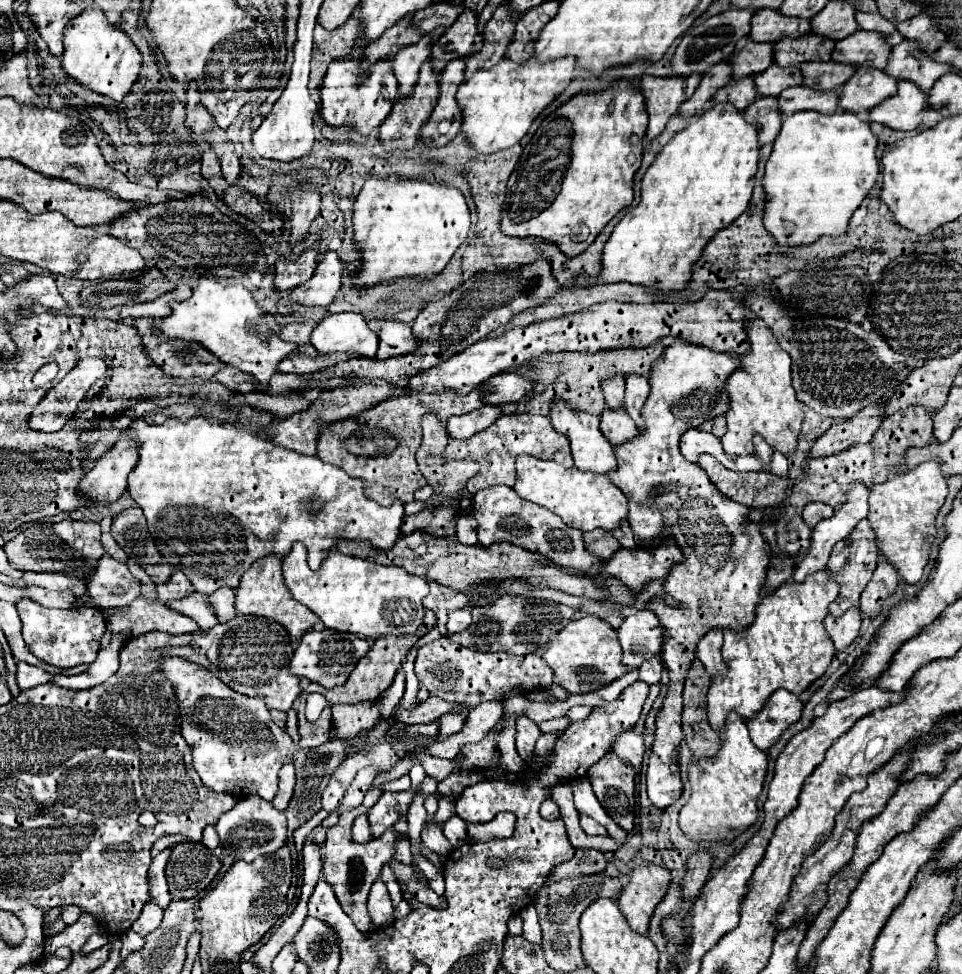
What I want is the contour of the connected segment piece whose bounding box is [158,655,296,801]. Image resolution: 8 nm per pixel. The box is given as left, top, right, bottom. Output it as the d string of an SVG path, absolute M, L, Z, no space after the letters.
M176 655L160 657L158 659L162 675L174 685L176 699L180 705L180 717L182 717L182 737L190 745L194 755L194 769L200 775L202 783L216 791L216 793L230 793L234 797L248 797L250 793L258 793L262 799L272 801L278 791L278 771L284 763L292 761L296 743L290 739L290 735L280 729L266 707L266 703L258 697L240 695L228 685L224 685L218 677L214 677L212 671Z

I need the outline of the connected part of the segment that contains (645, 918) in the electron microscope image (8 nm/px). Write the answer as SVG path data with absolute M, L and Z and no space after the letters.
M640 863L632 869L628 885L620 891L618 907L634 931L646 933L650 915L658 901L664 897L668 883L670 873L666 867Z

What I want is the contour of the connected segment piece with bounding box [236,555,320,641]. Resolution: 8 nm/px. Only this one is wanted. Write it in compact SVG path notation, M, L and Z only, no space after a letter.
M266 555L254 561L250 569L242 575L240 585L236 589L236 611L242 615L262 615L282 623L288 629L292 641L300 639L308 629L312 629L320 621L310 609L306 609L302 603L290 597L290 591L286 589L286 583L282 577L282 559L278 555Z

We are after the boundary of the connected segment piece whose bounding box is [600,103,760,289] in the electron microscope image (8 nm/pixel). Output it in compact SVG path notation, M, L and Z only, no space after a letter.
M716 103L712 109L698 113L688 127L672 135L644 173L640 203L622 217L604 247L600 281L628 281L654 289L682 289L690 281L692 263L702 255L710 237L746 211L758 169L758 153L758 129L744 119L742 111L728 103Z

